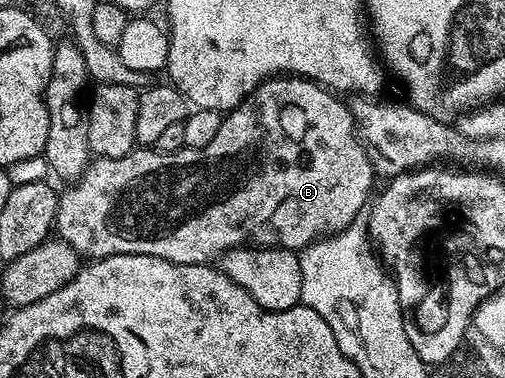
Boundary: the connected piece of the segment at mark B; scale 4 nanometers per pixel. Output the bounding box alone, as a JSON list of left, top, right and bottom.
[54,77,377,264]

